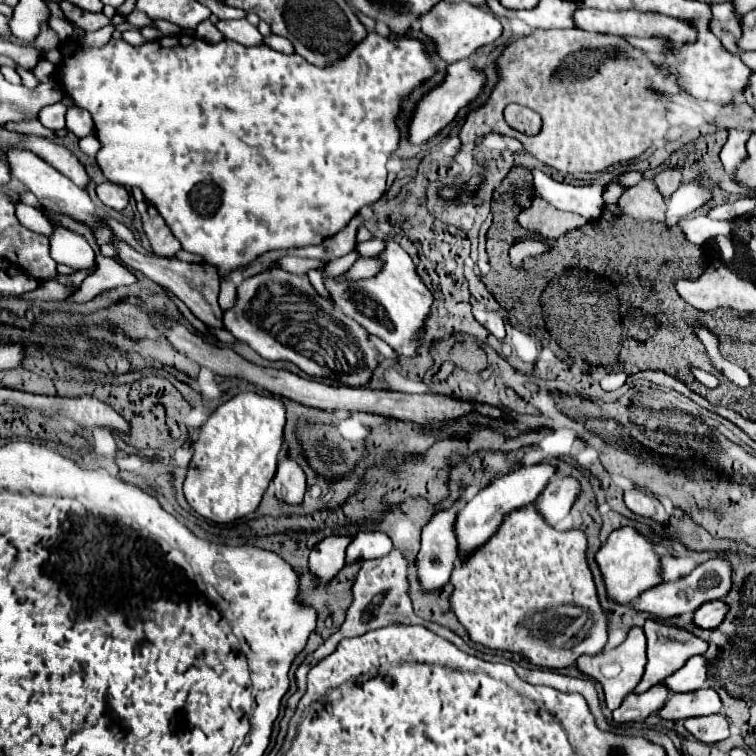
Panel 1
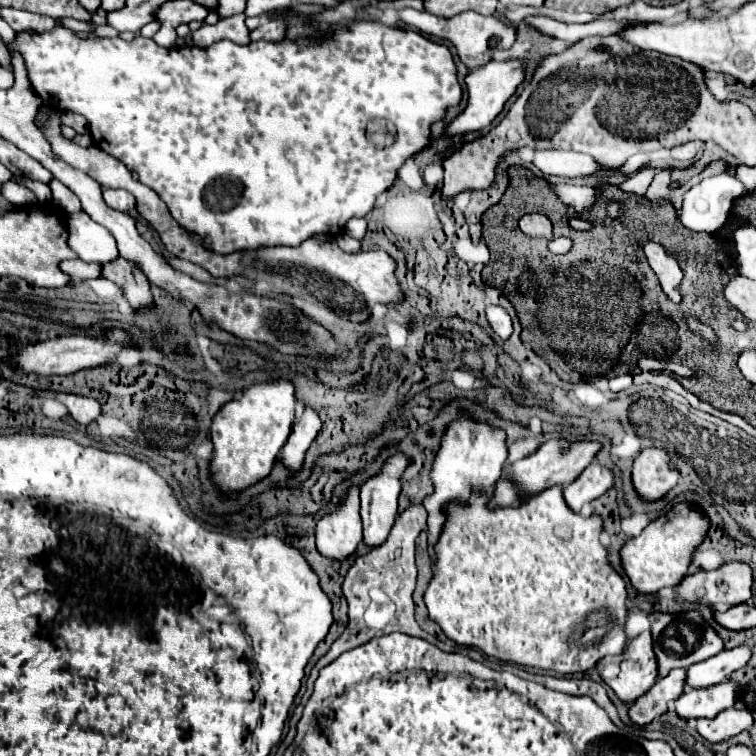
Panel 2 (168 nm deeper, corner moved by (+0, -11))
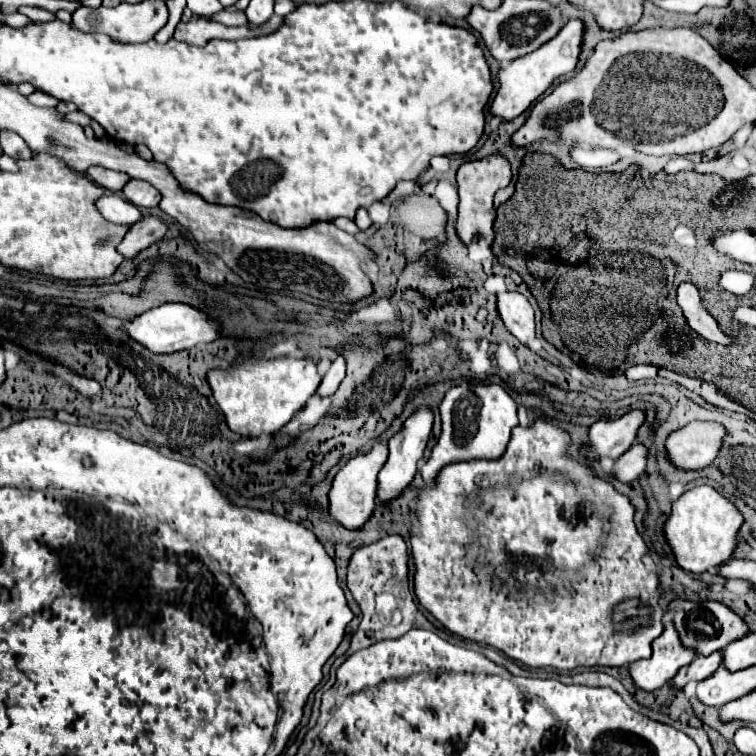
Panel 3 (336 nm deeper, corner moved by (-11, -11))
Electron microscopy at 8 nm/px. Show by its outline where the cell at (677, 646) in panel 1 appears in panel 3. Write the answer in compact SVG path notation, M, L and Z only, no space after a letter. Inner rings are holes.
M675 599L667 605L667 611L673 613L675 629L679 631L679 639L683 641L683 647L693 649L697 655L711 655L715 651L725 649L733 639L741 639L749 633L745 621L737 617L729 607L717 601L705 601L705 603L693 603L693 601L681 601Z

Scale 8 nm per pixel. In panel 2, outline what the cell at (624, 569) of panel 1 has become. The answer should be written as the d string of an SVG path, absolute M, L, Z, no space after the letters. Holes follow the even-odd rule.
M686 501L676 503L666 515L650 521L638 537L622 547L624 573L640 593L656 593L662 587L672 587L688 575L694 551L708 537L708 531L710 519L698 507Z

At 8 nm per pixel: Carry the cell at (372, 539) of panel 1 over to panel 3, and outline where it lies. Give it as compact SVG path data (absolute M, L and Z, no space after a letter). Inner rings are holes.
M419 409L415 415L411 415L405 421L403 431L399 431L395 437L389 441L389 459L379 471L379 485L377 485L377 503L379 505L389 505L397 497L403 495L403 491L413 483L417 469L419 469L419 459L423 457L429 433L433 425L433 413L429 409Z

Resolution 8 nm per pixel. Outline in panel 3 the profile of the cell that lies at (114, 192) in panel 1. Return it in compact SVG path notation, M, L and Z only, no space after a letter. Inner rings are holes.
M131 179L131 181L121 189L121 193L123 193L123 197L125 197L129 203L133 203L133 205L137 205L137 207L145 207L145 209L153 209L153 207L157 207L159 201L161 201L159 191L157 191L155 187L151 187L147 181L135 181L135 179Z

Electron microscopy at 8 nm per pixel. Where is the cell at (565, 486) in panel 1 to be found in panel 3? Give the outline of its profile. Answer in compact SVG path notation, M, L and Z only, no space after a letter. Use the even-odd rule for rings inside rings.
M633 445L627 449L611 467L609 475L615 481L621 483L631 483L635 481L645 469L645 447L643 445Z

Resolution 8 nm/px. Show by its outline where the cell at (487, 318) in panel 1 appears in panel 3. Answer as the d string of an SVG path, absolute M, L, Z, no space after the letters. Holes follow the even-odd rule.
M501 293L497 297L497 313L503 319L507 331L515 335L521 343L527 343L535 337L535 313L521 293Z

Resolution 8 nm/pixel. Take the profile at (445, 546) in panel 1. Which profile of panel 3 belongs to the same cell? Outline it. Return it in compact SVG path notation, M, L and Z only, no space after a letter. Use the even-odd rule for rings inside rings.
M461 381L461 385L453 387L443 403L439 405L443 431L433 447L429 461L421 467L421 477L427 487L435 483L435 475L439 475L441 467L471 459L499 459L505 453L505 447L511 439L513 427L517 421L517 405L511 395L501 385L487 385L483 381Z

